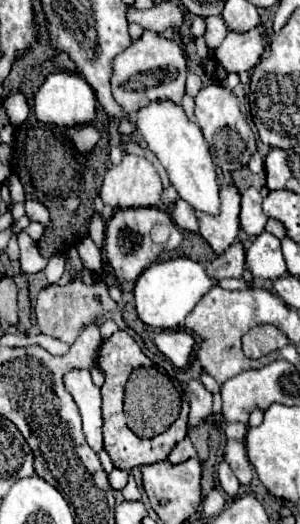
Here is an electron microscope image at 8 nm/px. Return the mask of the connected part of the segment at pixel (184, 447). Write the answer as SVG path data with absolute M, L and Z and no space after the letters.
M183 438L183 440L169 452L167 462L169 462L169 464L181 464L181 462L185 462L185 460L189 460L189 458L195 458L195 456L197 456L197 452L195 452L191 440L189 440L189 438Z

